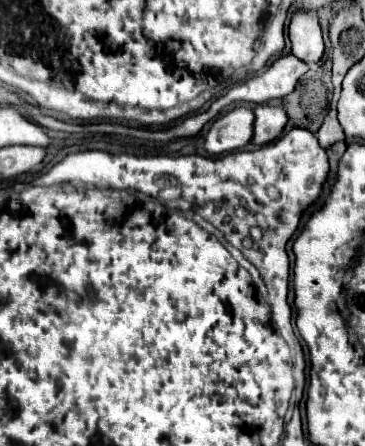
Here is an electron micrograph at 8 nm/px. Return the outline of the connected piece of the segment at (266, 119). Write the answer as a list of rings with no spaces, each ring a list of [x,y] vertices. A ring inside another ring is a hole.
[[[258,105],[254,109],[254,137],[252,137],[252,145],[268,145],[272,143],[284,129],[288,117],[286,111],[282,107],[270,107],[270,105]]]

